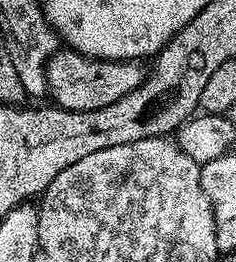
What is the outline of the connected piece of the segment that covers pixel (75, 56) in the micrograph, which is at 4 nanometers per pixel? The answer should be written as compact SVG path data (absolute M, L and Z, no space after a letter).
M59 48L48 60L46 65L46 89L53 105L62 110L72 112L92 112L96 108L108 108L108 104L116 104L120 96L126 96L146 79L147 71L142 70L143 63L138 60L127 60L124 62L111 62L105 58L90 58L79 50Z

